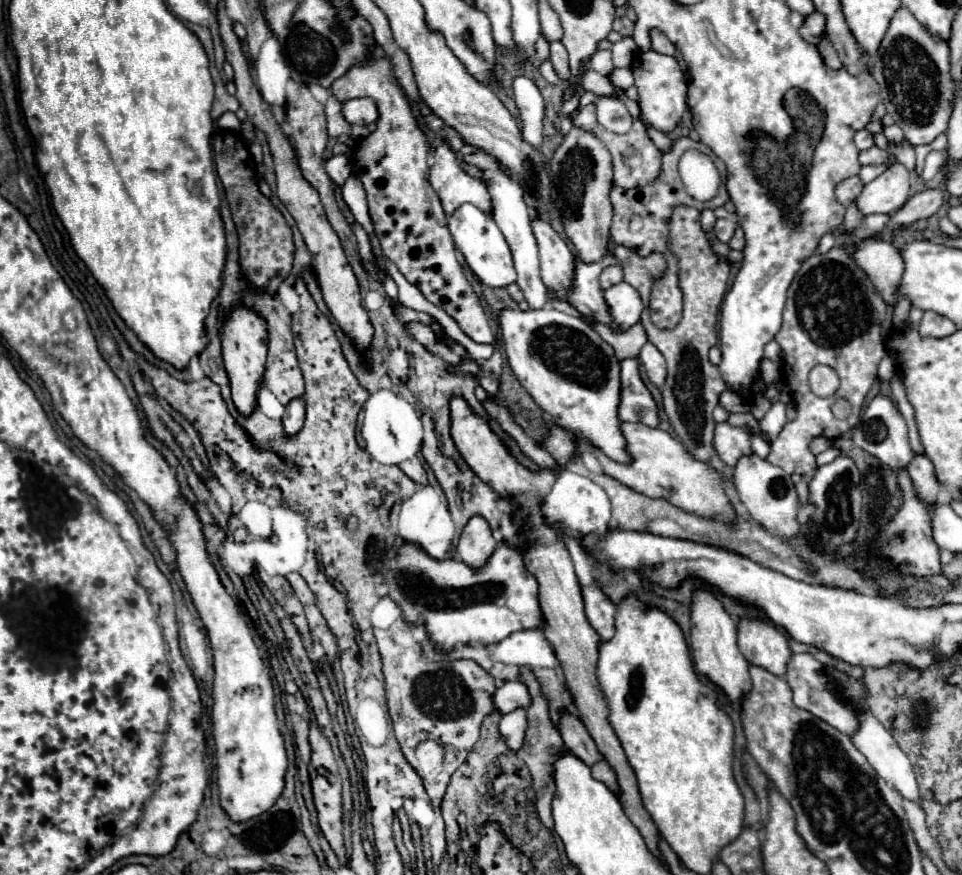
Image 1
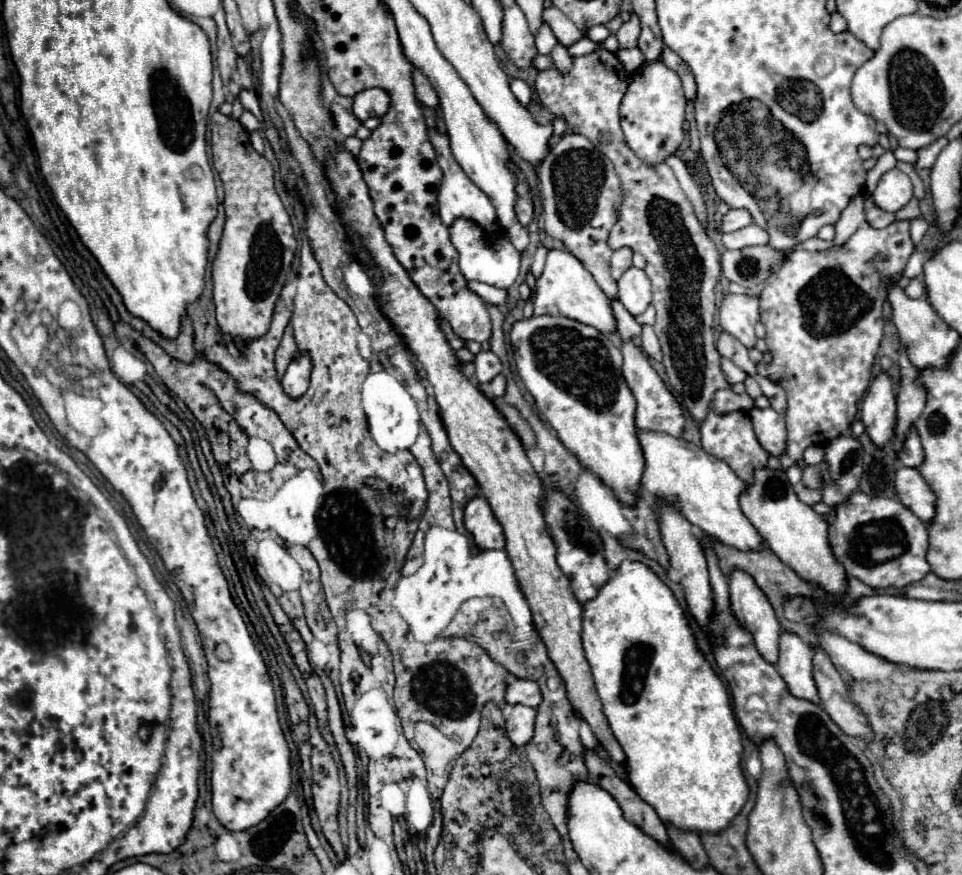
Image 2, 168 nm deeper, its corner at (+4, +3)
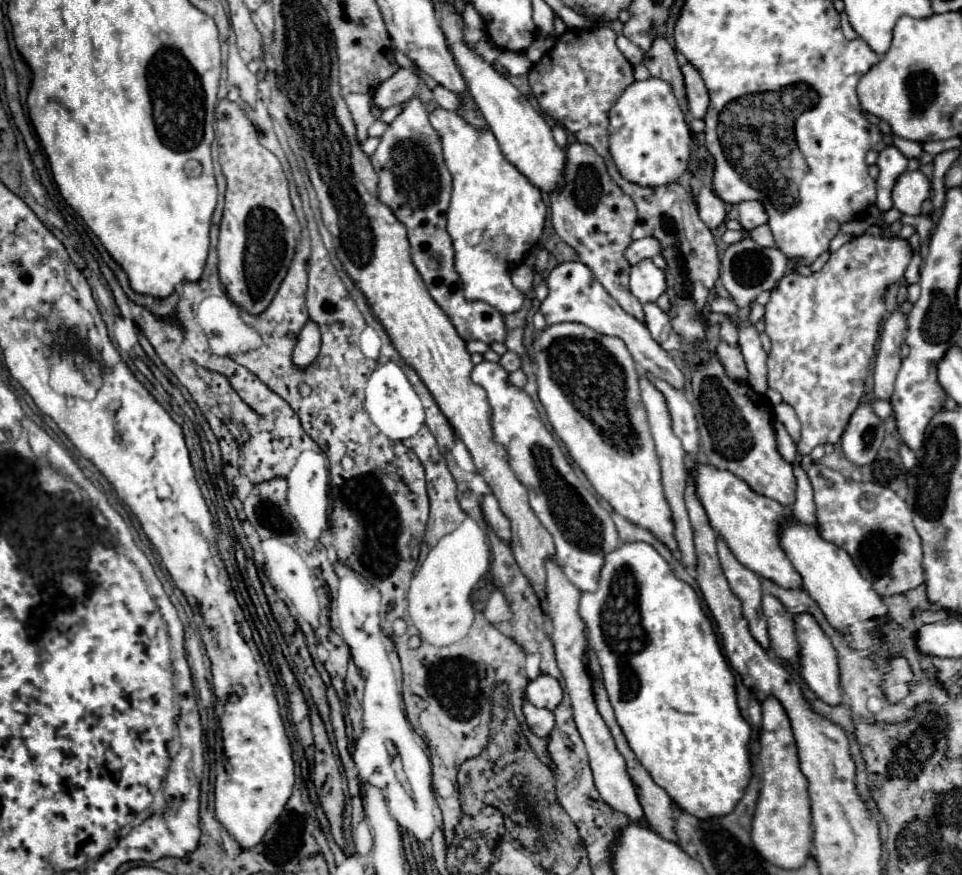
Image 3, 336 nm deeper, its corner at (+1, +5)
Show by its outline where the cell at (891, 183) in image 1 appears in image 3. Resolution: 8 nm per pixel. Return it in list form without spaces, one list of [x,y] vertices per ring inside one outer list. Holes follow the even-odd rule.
[[[904,171],[896,183],[894,183],[894,189],[892,189],[892,203],[894,207],[904,213],[904,215],[918,215],[920,213],[920,207],[922,207],[922,201],[928,199],[930,195],[930,181],[920,173],[920,171]]]

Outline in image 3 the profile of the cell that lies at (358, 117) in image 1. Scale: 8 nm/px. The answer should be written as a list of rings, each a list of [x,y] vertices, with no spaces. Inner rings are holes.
[[[398,69],[390,79],[380,83],[370,97],[370,103],[378,109],[388,109],[394,105],[406,103],[410,97],[414,97],[418,87],[418,77],[410,69]]]

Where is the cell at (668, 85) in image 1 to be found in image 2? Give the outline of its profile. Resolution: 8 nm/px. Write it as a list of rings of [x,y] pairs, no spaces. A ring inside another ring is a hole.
[[[643,63],[627,87],[621,101],[621,129],[627,147],[645,165],[653,167],[671,157],[683,141],[683,121],[685,121],[687,99],[683,95],[681,79],[665,63]]]

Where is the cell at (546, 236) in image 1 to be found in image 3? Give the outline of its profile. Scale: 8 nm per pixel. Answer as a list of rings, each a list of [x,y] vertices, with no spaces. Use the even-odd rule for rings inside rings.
[[[580,261],[558,263],[548,273],[548,297],[542,301],[540,311],[546,317],[548,325],[562,323],[562,321],[574,321],[574,323],[582,323],[582,325],[586,325],[586,327],[602,333],[602,335],[620,337],[626,343],[626,347],[628,347],[630,355],[634,357],[634,361],[644,371],[650,371],[656,377],[662,377],[664,381],[668,381],[676,389],[684,389],[682,371],[668,357],[668,353],[650,337],[650,331],[646,329],[646,325],[640,323],[636,317],[630,317],[630,313],[626,313],[606,293],[606,289],[602,289],[602,285],[598,285],[598,281],[594,281],[594,275],[590,273],[590,269],[584,263],[580,263]]]

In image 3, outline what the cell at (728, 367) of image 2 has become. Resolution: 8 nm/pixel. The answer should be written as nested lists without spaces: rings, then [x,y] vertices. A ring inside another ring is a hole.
[[[860,235],[860,237],[854,237],[852,241],[844,243],[838,251],[830,253],[830,259],[824,263],[824,267],[816,273],[810,273],[810,275],[800,275],[798,271],[790,271],[788,275],[782,277],[782,281],[770,291],[770,301],[766,303],[766,313],[764,313],[764,321],[766,321],[766,335],[772,339],[772,351],[768,355],[768,387],[776,389],[782,399],[786,403],[790,403],[802,423],[802,437],[796,445],[798,453],[800,455],[808,455],[816,445],[824,445],[824,443],[838,443],[846,425],[848,425],[848,419],[852,417],[852,413],[856,411],[856,407],[860,405],[860,399],[864,395],[864,387],[866,387],[866,377],[868,377],[868,371],[870,371],[870,363],[874,359],[874,347],[876,347],[876,341],[880,337],[880,327],[882,327],[882,321],[884,321],[884,315],[886,315],[886,305],[884,305],[884,293],[888,291],[890,285],[894,285],[898,279],[902,279],[908,263],[912,259],[912,249],[908,245],[906,239],[902,237],[872,237],[872,235]]]

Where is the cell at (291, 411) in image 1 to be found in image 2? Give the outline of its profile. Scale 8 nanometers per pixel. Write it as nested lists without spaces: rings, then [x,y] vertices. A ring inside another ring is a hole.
[[[297,353],[297,357],[287,365],[285,375],[281,379],[283,389],[293,399],[303,395],[309,387],[309,375],[311,375],[311,357],[309,353]]]

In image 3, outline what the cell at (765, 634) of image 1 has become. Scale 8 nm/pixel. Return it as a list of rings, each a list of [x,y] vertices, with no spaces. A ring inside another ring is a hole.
[[[718,539],[718,557],[722,563],[722,571],[730,583],[730,589],[742,603],[742,613],[750,623],[750,631],[754,639],[768,651],[770,649],[770,635],[766,625],[766,613],[762,613],[762,583],[760,575],[752,569],[744,567],[728,549],[728,545]]]

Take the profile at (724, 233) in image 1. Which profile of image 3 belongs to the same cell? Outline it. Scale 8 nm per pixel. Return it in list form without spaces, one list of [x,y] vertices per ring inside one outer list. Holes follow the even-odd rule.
[[[744,201],[738,205],[738,221],[742,229],[754,229],[768,221],[766,211],[760,201]]]

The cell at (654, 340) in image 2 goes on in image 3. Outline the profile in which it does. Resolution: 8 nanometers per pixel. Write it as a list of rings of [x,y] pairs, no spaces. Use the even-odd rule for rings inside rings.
[[[646,303],[644,305],[644,325],[648,327],[650,335],[654,337],[654,341],[664,343],[672,331],[670,327],[670,319],[668,313],[660,311],[660,307],[656,303]]]

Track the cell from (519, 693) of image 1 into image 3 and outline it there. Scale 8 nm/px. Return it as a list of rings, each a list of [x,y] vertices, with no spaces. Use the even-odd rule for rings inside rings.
[[[540,675],[532,679],[526,685],[526,701],[530,701],[534,707],[546,707],[554,709],[562,701],[562,689],[560,683],[550,675]]]

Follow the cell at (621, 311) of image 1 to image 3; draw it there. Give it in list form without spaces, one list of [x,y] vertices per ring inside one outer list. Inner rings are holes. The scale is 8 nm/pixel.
[[[642,259],[630,271],[630,291],[644,305],[656,301],[666,289],[664,271],[658,269],[650,259]]]

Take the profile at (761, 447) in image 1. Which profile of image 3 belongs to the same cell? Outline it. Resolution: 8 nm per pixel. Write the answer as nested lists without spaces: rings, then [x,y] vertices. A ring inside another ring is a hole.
[[[794,465],[794,477],[796,477],[796,503],[792,505],[794,517],[806,525],[818,525],[814,515],[810,477],[800,465]]]

